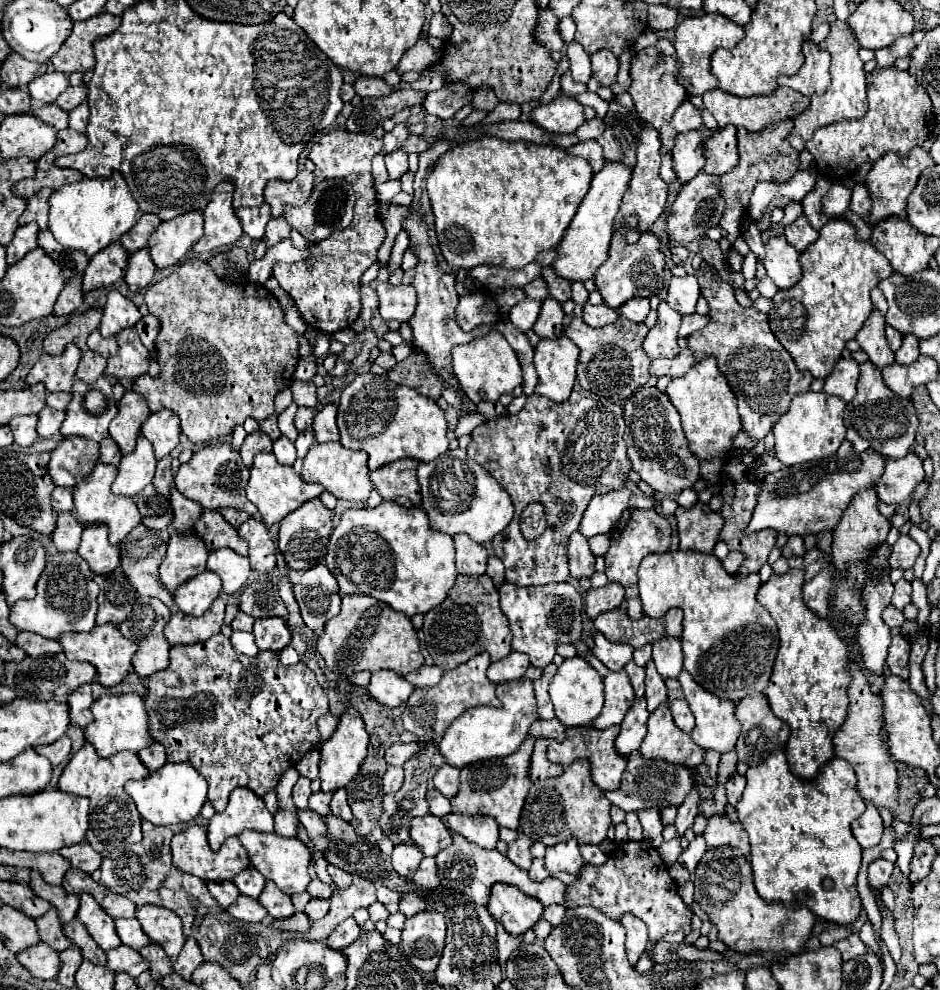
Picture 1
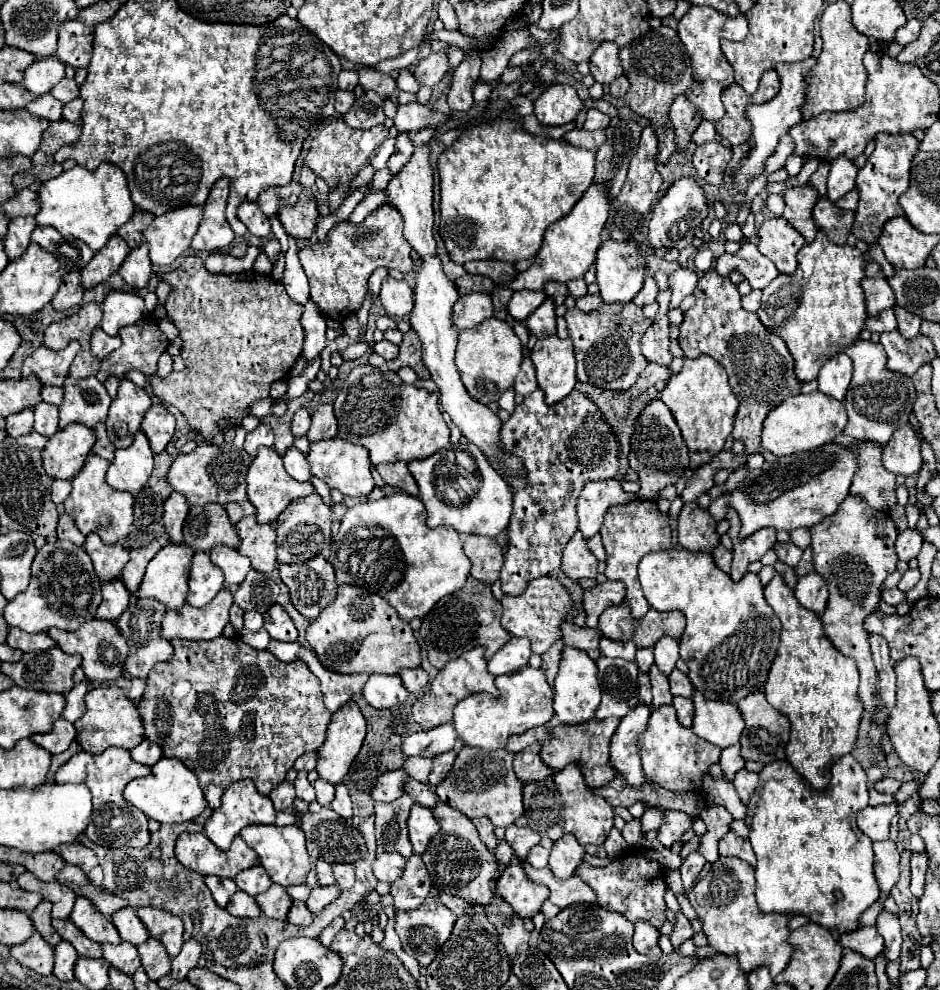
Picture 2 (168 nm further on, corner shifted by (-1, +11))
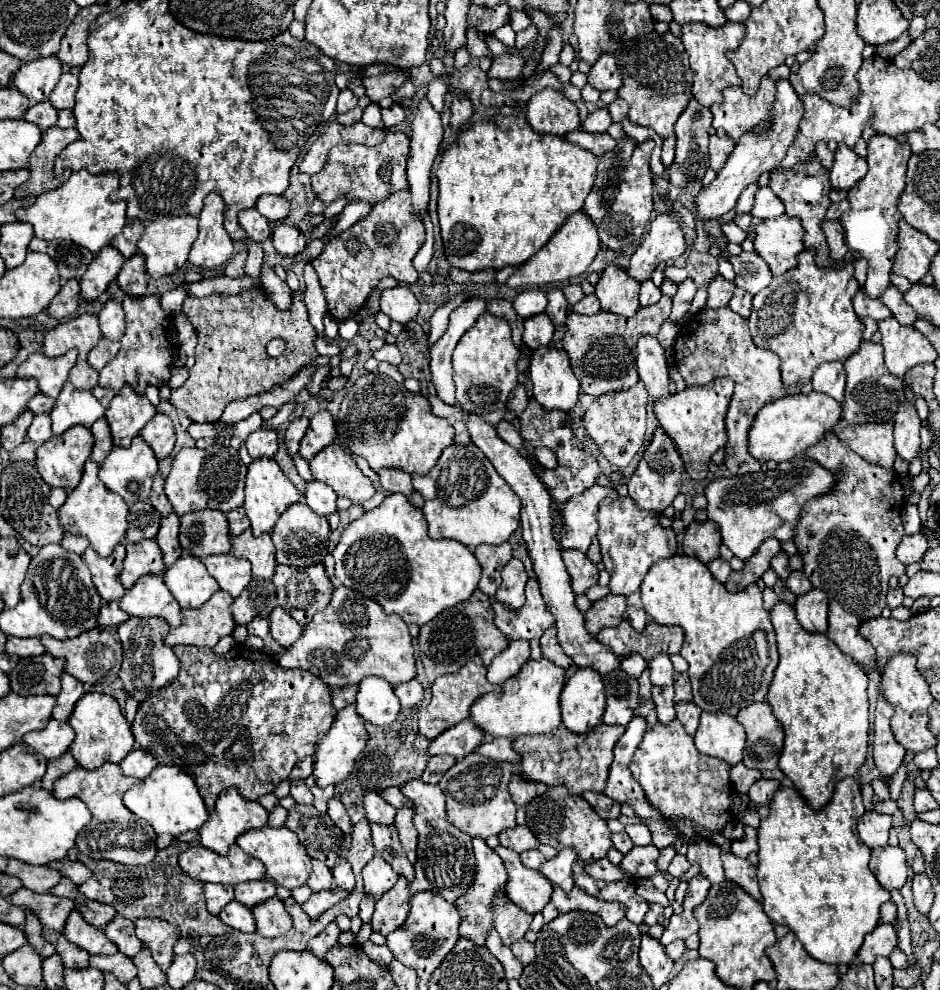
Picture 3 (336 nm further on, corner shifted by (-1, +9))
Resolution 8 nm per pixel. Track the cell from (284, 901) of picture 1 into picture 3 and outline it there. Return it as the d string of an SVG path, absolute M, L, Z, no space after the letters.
M272 897L252 909L256 919L256 931L262 937L278 937L292 929L292 917L284 909L284 903L278 897Z

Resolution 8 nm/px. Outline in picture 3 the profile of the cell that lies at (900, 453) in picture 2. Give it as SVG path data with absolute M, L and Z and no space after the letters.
M912 401L900 403L896 415L894 415L894 443L898 455L902 455L906 461L912 461L920 453L920 427L922 421L916 413L916 407Z

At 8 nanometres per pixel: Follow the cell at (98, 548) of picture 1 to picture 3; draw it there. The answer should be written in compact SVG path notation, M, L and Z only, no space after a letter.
M118 545L110 557L100 557L92 547L88 547L84 553L84 561L92 573L92 583L104 603L120 601L126 593L126 589L120 583L124 555L126 555L124 545Z

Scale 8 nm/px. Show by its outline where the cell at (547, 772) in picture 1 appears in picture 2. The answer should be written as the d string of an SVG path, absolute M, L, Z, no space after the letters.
M534 743L514 755L514 773L524 783L542 781L552 775L550 767L544 767L544 761L540 759L540 743Z

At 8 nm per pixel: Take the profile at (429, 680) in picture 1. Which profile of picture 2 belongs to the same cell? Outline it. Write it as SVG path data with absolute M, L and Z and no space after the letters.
M422 667L404 669L404 671L400 671L400 677L402 677L404 687L406 687L410 693L418 693L420 689L424 689L424 687L428 685L428 673L426 673Z

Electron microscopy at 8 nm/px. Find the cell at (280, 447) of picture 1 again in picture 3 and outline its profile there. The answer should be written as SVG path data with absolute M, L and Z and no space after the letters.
M320 481L306 483L306 503L314 509L314 513L318 513L322 517L332 515L334 511L338 511L336 499L338 499L338 495L328 485L324 485Z

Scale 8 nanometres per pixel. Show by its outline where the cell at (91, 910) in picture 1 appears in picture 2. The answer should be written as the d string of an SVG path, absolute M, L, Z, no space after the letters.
M76 899L74 911L70 915L70 919L76 923L78 929L84 931L86 937L90 937L96 943L120 943L120 935L116 931L116 927L112 927L112 921L106 915L100 915L100 911L96 911L96 907L92 907L92 903L88 903L88 899Z

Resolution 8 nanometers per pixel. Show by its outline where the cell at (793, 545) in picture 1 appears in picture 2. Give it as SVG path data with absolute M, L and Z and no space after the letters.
M788 541L788 543L776 543L774 547L776 547L776 553L778 553L778 559L784 561L784 563L788 563L790 567L794 567L800 561L800 557L802 557L802 549L796 547L792 541Z

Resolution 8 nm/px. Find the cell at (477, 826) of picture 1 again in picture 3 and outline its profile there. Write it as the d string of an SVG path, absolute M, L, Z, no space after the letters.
M472 839L472 847L474 847L474 857L476 857L476 877L472 881L472 889L468 889L468 893L464 893L464 897L460 897L460 901L456 901L456 909L462 917L460 921L460 937L468 939L476 945L484 945L488 931L494 927L492 915L494 915L494 897L496 895L506 895L506 869L502 859L496 855L496 851L492 851L484 839Z

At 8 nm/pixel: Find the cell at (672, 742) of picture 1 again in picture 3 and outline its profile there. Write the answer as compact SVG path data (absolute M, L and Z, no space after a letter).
M678 719L668 725L656 723L654 729L644 733L630 767L632 777L644 789L648 803L668 821L690 819L698 835L710 839L714 833L722 833L724 825L732 821L732 793L730 765L716 757L706 757L694 747L694 739L684 731Z

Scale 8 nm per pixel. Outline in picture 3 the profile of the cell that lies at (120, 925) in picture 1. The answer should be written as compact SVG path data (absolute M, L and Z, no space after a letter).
M116 915L114 921L110 921L106 927L104 927L104 933L106 937L118 947L120 953L124 953L126 957L134 957L144 945L140 939L136 939L136 933L134 933L134 923Z

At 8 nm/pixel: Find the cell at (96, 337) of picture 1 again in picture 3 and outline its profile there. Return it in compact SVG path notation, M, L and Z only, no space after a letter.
M102 337L102 339L98 341L98 345L88 353L88 363L90 363L96 371L100 371L110 359L116 357L118 349L120 349L120 343L118 343L118 341L108 341L108 339Z

